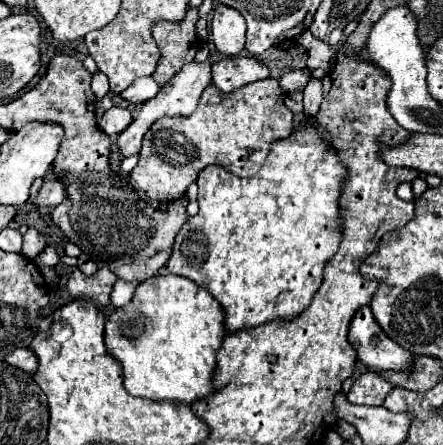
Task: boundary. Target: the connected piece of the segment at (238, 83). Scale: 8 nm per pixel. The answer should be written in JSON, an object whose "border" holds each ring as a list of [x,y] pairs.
{"border":[[[226,57],[212,65],[212,81],[222,93],[232,93],[234,89],[268,79],[270,69],[256,57]]]}

